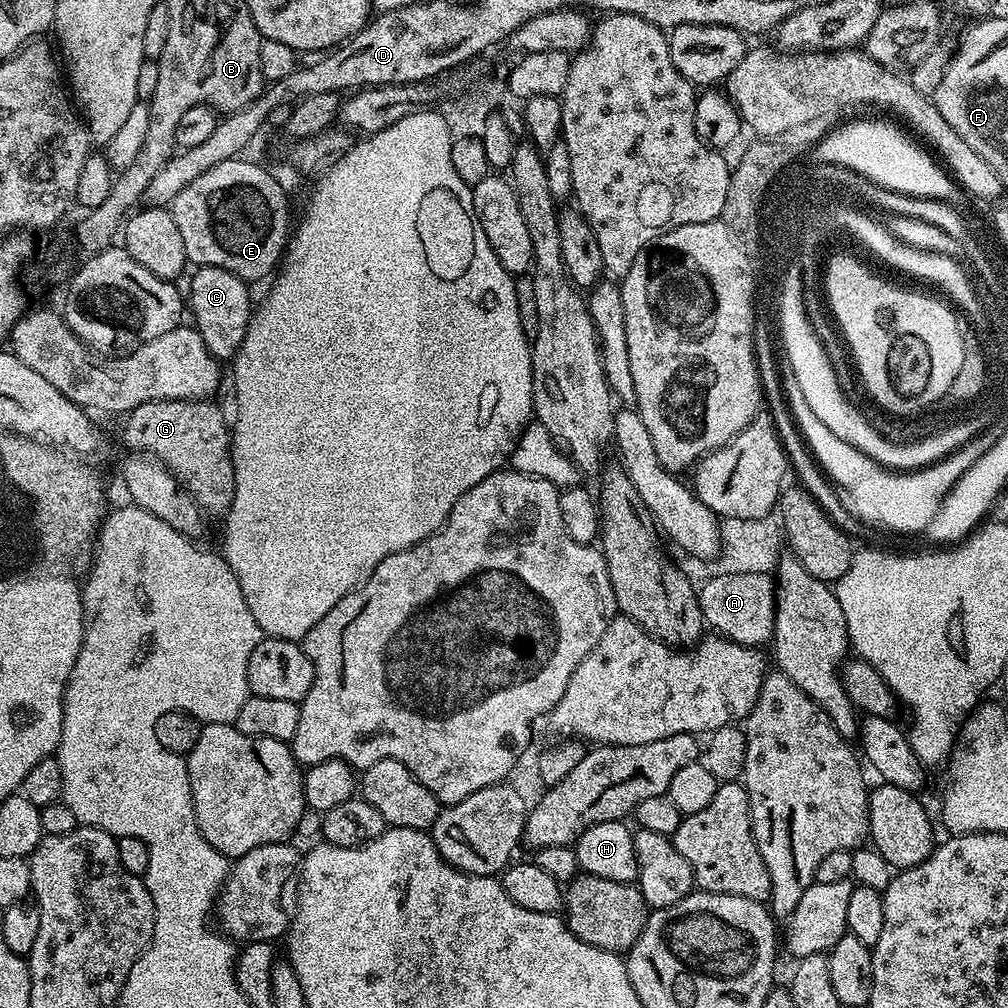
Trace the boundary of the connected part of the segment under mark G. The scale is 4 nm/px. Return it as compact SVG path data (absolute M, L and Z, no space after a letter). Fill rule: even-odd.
M211 399L150 401L127 413L128 425L124 436L128 439L131 451L156 457L173 476L187 488L196 503L205 513L227 513L234 498L234 466L232 465L232 445L230 443L230 424L224 421L224 412Z

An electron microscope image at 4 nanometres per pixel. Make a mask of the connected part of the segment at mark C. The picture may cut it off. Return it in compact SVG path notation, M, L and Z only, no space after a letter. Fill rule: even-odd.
M200 266L195 271L188 284L188 292L186 288L186 304L190 309L190 320L191 316L193 320L191 323L200 332L210 355L220 362L231 361L252 320L254 300L252 304L249 285L242 278L230 274L230 270Z

